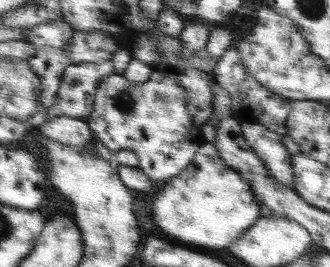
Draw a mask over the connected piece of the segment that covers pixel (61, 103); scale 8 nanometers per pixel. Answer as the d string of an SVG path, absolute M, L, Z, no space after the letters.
M112 61L71 64L65 68L55 104L47 110L47 121L67 115L84 119L93 111L94 97L101 78L115 72Z

